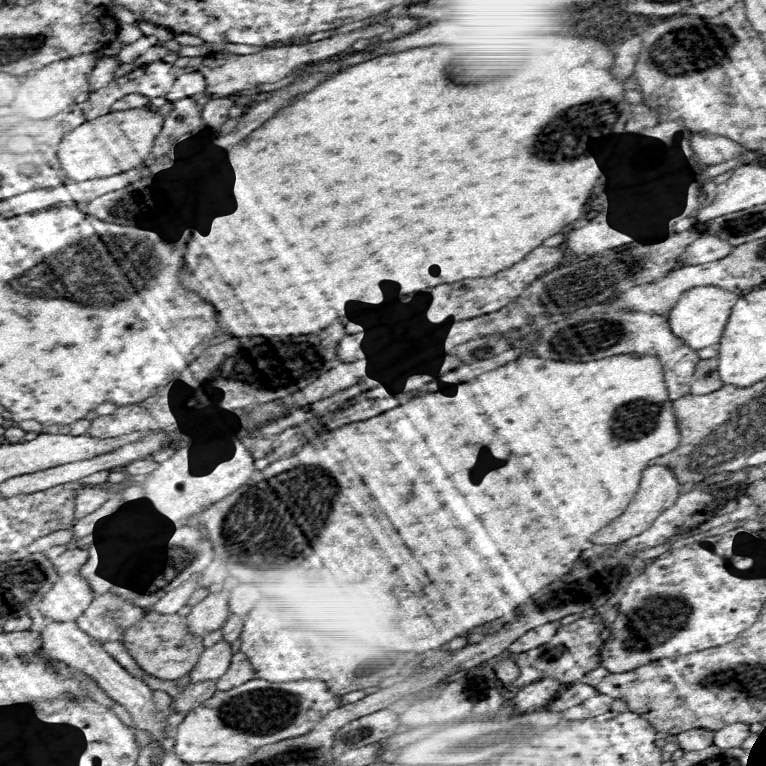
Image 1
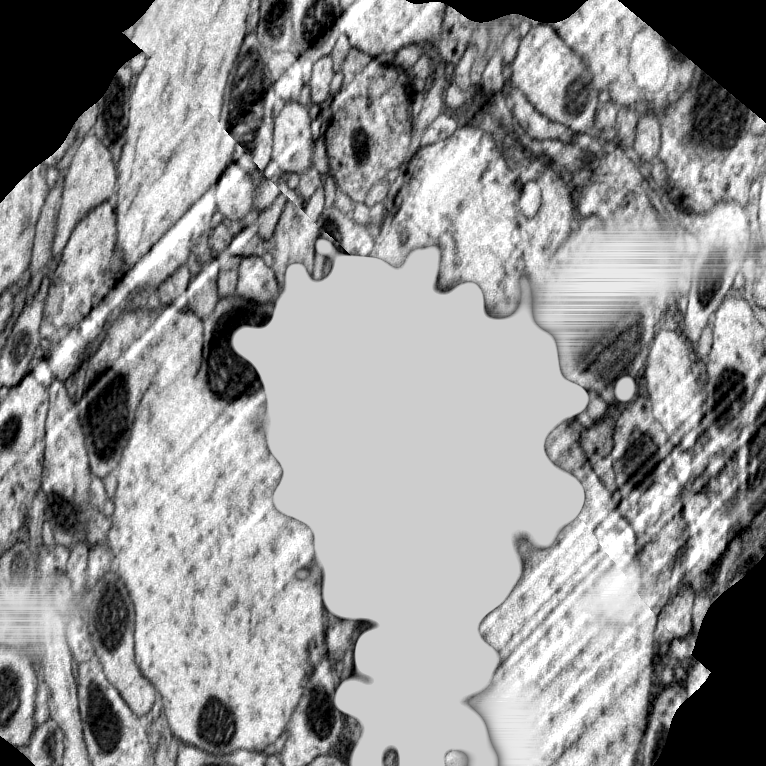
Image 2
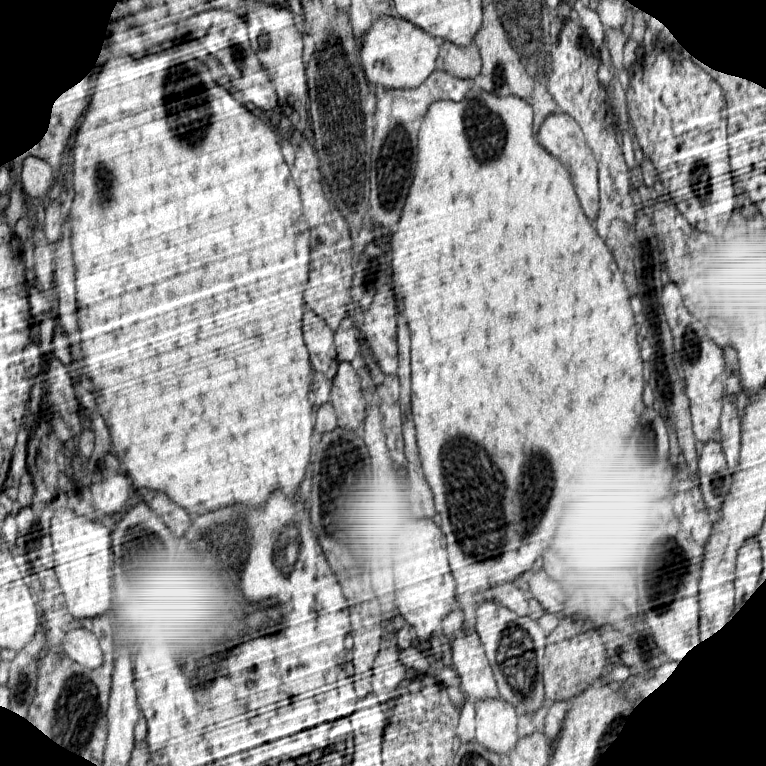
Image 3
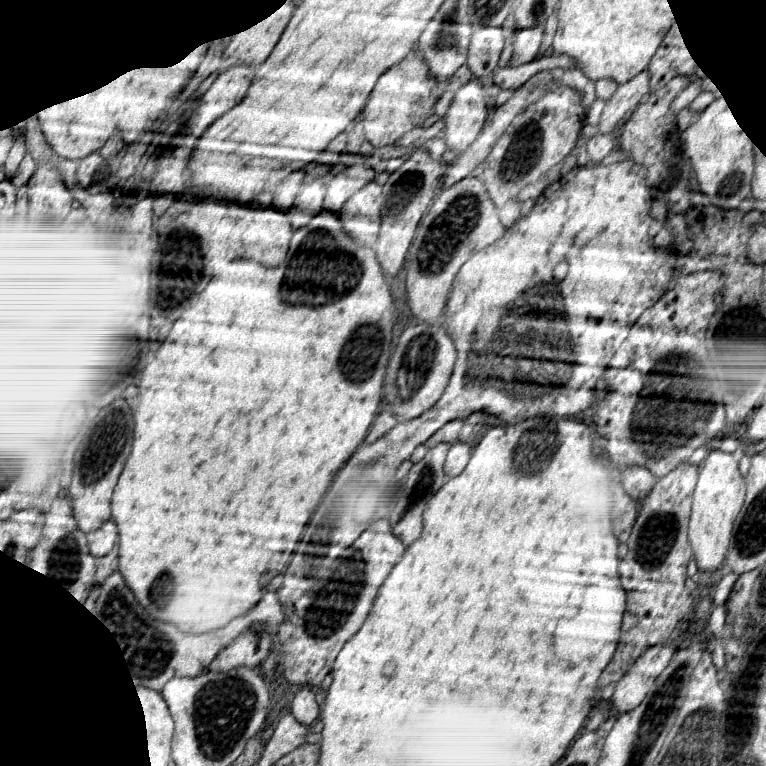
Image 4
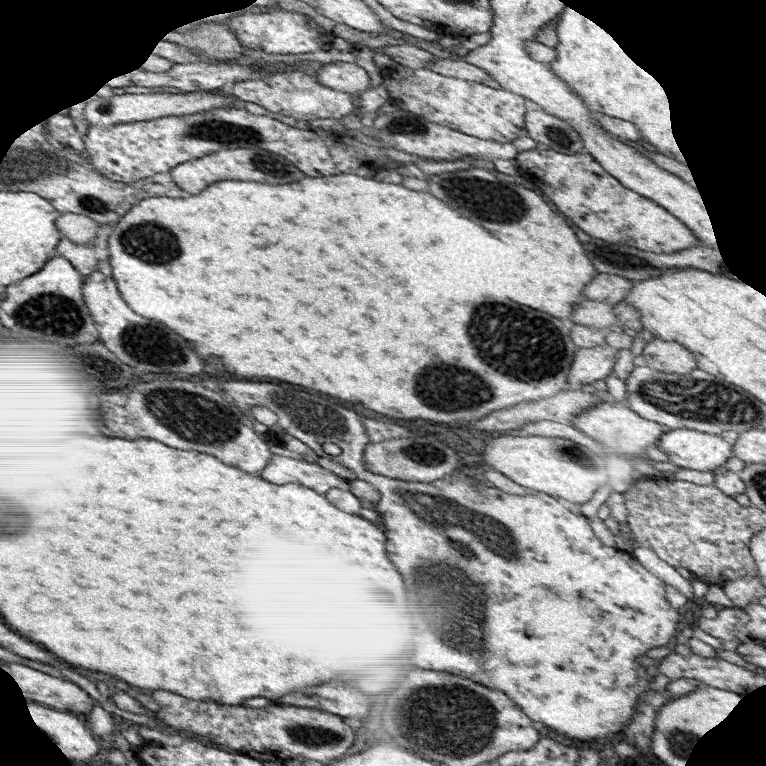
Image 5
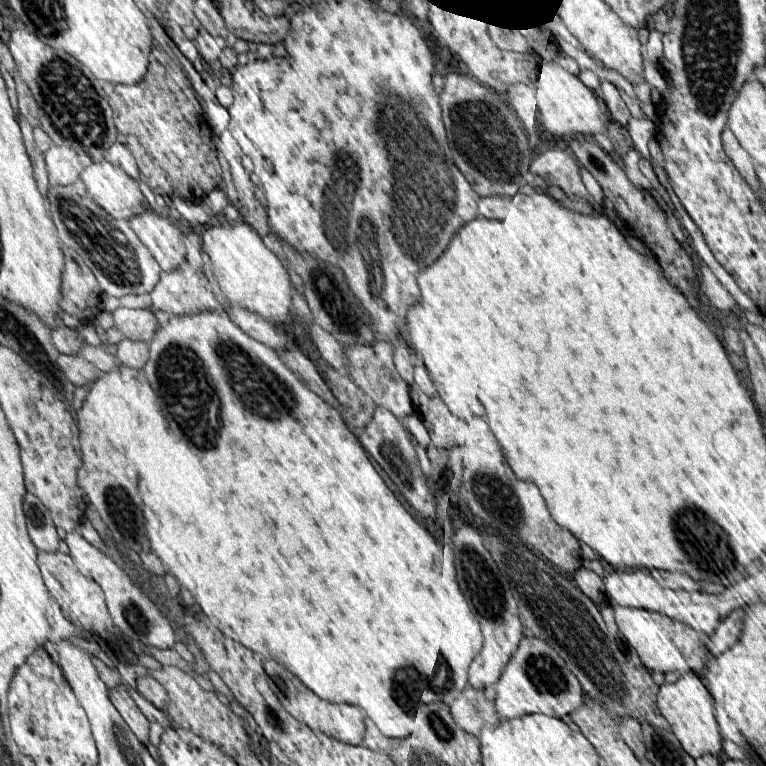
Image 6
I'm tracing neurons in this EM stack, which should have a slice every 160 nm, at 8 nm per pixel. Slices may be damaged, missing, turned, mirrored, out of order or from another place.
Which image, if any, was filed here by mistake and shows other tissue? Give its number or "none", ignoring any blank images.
none

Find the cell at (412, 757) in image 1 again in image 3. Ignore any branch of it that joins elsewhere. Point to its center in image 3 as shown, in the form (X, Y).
(749, 332)

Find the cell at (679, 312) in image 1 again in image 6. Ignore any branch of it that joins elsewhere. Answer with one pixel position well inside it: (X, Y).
(538, 681)

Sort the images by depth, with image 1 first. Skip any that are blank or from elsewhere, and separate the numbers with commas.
1, 3, 6, 5, 2, 4

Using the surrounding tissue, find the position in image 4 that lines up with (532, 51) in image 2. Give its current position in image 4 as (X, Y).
(719, 106)

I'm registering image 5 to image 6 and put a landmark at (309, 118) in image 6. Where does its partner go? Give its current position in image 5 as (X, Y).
(611, 622)

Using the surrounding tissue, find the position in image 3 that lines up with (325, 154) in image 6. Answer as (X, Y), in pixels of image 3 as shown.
(279, 626)

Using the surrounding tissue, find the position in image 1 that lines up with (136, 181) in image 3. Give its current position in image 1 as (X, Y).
(511, 85)

